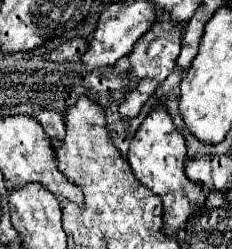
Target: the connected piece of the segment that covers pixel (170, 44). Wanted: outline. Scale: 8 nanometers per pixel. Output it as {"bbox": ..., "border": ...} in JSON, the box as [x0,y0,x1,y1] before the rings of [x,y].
{"bbox":[119,20,183,118],"border":[[[155,20],[155,24],[151,26],[151,30],[135,44],[133,52],[129,54],[131,66],[127,70],[129,94],[127,94],[125,102],[119,104],[121,118],[135,118],[139,114],[141,106],[147,102],[147,98],[155,92],[155,88],[173,72],[175,60],[177,60],[179,50],[181,50],[181,40],[179,40],[181,32],[183,30],[167,30],[167,26],[163,26],[163,22]]]}

